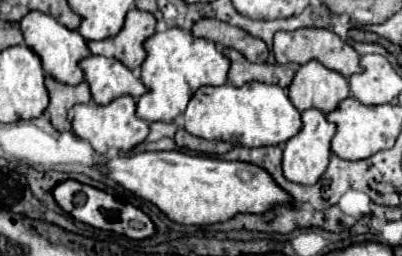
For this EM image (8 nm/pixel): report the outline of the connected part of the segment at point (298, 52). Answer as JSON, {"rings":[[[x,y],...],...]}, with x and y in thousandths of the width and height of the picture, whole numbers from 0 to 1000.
{"rings":[[[751,105],[736,121],[697,121],[682,137],[682,215],[692,246],[741,246],[756,254],[776,230],[796,238],[806,262],[851,285],[856,301],[871,301],[881,285],[896,285],[896,215],[876,176],[851,160],[831,121],[821,113],[786,113],[786,105]]]}

